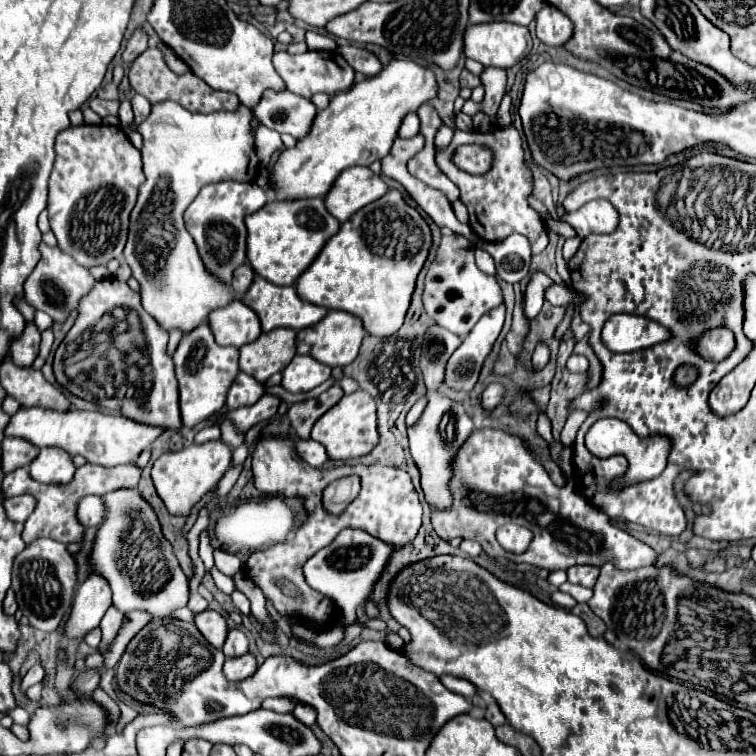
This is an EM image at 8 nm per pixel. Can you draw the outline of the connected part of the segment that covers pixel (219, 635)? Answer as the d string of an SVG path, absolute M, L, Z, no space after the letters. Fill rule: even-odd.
M205 610L201 614L195 616L195 624L199 628L199 632L215 646L215 648L221 648L227 634L229 634L229 626L227 626L227 620L215 612L215 610Z

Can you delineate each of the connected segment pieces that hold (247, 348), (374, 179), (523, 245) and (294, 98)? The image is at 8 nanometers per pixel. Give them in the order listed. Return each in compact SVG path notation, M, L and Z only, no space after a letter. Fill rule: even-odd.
M283 328L263 332L255 342L249 342L239 348L239 370L263 384L271 374L281 372L293 360L297 352L295 336L295 330Z
M353 166L339 174L331 192L325 196L325 206L339 222L345 222L363 206L379 200L387 190L389 186L381 176L369 168Z
M513 234L501 242L481 242L483 250L487 250L497 266L497 276L509 284L521 282L529 274L531 264L531 246L525 236Z
M265 90L263 98L255 104L253 114L259 120L279 134L287 132L295 138L301 138L309 132L311 122L315 118L315 104L299 94L291 94L289 90Z

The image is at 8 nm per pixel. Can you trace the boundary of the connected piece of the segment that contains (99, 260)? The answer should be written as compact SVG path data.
M69 126L55 140L55 168L49 180L49 222L51 230L59 242L59 248L71 254L81 266L91 268L107 264L113 258L119 258L127 240L129 212L137 202L137 188L145 182L141 152L129 142L125 132L117 126Z

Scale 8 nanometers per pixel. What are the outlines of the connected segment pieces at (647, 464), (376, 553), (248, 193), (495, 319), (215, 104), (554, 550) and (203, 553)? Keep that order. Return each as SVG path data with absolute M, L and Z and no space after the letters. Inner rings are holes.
M601 418L601 420L597 420L589 428L589 432L585 434L585 444L587 444L587 449L598 458L607 458L616 454L627 454L629 470L627 470L627 474L621 474L619 478L615 478L609 484L609 488L613 492L619 492L619 490L625 490L627 486L651 480L655 476L659 476L661 470L667 466L667 452L669 452L667 438L639 438L639 436L635 436L629 430L627 422L617 420L617 418Z
M345 528L327 548L321 548L303 564L305 582L323 596L331 598L341 612L341 620L345 626L355 622L357 606L369 596L373 582L379 578L381 570L385 568L393 546L381 542L379 538L369 536L357 528Z
M217 182L205 186L199 196L189 204L185 210L185 226L193 236L199 256L207 266L207 272L219 278L223 284L231 284L231 274L237 266L245 264L247 256L247 228L245 216L257 212L267 204L267 192L257 184L243 184L243 182Z
M499 304L497 310L489 310L473 326L463 344L453 352L453 356L447 362L447 374L445 374L447 386L463 392L469 392L475 386L483 360L491 352L491 346L503 328L503 320L505 320L505 304Z
M149 48L145 50L133 64L129 70L129 82L131 88L145 96L151 104L163 102L163 100L173 100L179 102L183 108L187 108L189 112L197 112L197 114L207 114L207 112L217 112L217 110L235 110L239 106L239 100L235 98L235 94L231 92L219 92L213 90L211 86L207 86L201 78L197 78L193 72L187 72L183 76L177 76L165 62L163 52L159 48Z
M473 430L471 438L467 438L459 454L455 454L451 470L455 470L451 476L451 508L431 508L433 530L445 540L473 538L489 556L505 556L513 562L527 562L547 570L565 570L575 564L603 566L607 562L619 570L637 570L657 560L653 548L615 528L607 514L591 506L573 484L555 486L521 438L505 430ZM507 522L527 526L533 532L533 540L523 554L513 554L499 546L495 530Z
M203 530L199 536L199 556L201 556L205 568L211 570L213 568L213 546L211 546L211 538L209 538L207 530Z

